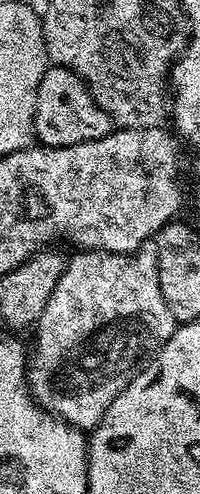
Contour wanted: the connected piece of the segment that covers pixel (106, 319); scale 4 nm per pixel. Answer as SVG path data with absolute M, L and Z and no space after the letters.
M154 241L144 242L142 246L133 254L107 254L104 250L84 250L76 253L76 258L72 257L67 263L65 272L61 272L61 280L57 280L57 286L53 288L53 294L49 296L49 302L45 304L45 312L41 312L38 322L33 327L33 333L35 333L35 343L29 346L29 357L27 359L27 388L32 398L35 400L35 405L40 410L46 411L51 414L54 418L59 418L60 421L66 422L68 426L74 426L76 430L84 432L90 432L99 425L99 422L105 416L105 412L109 408L109 404L113 404L113 400L117 400L117 396L121 391L124 390L133 379L139 375L142 370L147 366L148 362L151 361L151 357L159 351L165 343L169 340L169 336L173 333L176 328L175 317L169 312L169 308L165 308L165 300L161 296L161 284L159 283L159 257L157 256L157 248L155 247Z

